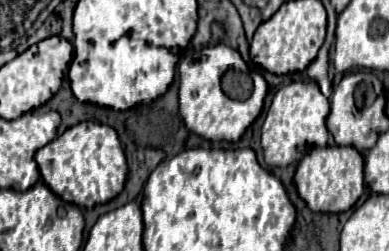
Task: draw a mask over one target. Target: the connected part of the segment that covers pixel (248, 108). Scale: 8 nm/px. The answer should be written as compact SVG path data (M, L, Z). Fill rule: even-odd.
M209 44L201 52L191 52L179 62L179 114L183 114L183 122L187 130L211 142L237 142L243 132L249 128L259 116L265 96L253 96L253 102L235 102L227 98L221 90L221 76L229 68L237 68L247 72L247 64L241 54L227 44Z

